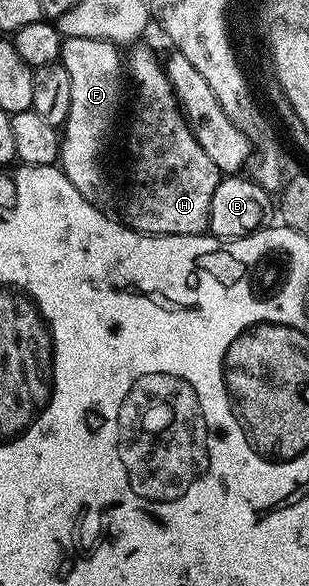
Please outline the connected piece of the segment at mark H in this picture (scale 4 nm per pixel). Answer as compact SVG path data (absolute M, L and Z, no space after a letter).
M137 43L128 50L127 53L127 77L133 80L133 85L137 88L137 102L133 105L133 126L129 129L129 153L133 156L133 166L129 169L129 186L125 189L125 217L124 224L131 229L138 229L140 233L154 233L155 235L199 235L205 233L209 227L209 216L211 215L211 195L215 195L215 187L222 179L222 172L211 163L207 151L199 145L193 134L193 128L189 126L189 118L185 116L182 105L177 101L177 96L173 90L173 84L169 82L168 75L165 74L165 66L162 58L157 58L157 53L153 49L148 49L145 43Z

